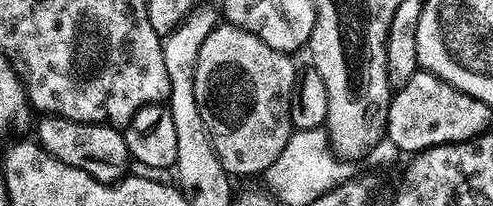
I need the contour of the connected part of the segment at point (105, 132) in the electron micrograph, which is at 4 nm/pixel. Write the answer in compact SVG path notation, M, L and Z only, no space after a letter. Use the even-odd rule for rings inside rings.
M44 116L36 126L35 141L50 156L86 172L94 180L109 184L125 177L130 155L123 133L115 126L103 126L97 122L75 122L59 116Z

